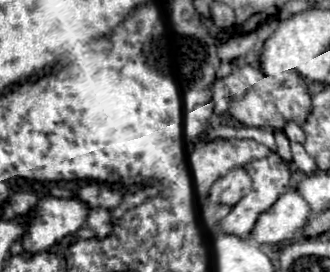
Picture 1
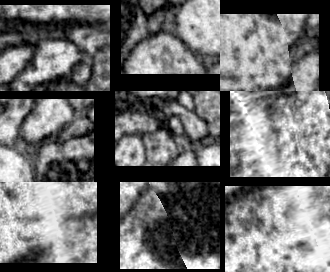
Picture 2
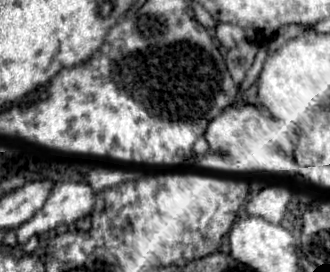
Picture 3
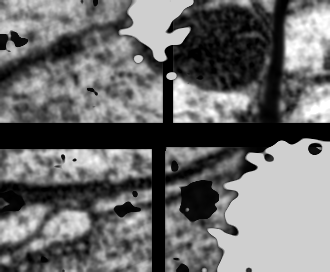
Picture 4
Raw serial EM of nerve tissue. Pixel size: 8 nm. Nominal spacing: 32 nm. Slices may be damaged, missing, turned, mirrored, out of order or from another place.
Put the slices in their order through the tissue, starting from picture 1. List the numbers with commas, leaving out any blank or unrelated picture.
1, 2, 3, 4

